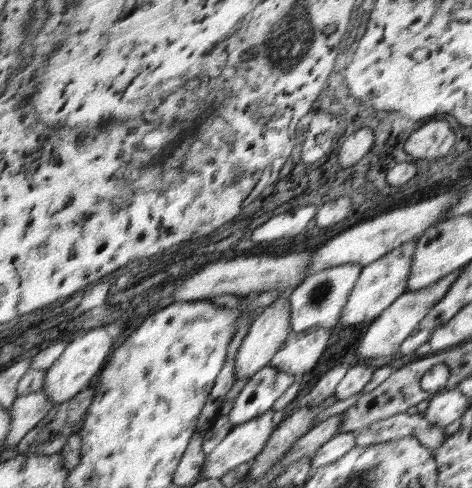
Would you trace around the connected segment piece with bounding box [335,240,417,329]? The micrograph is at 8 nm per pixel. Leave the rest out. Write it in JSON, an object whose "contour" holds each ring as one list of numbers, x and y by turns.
{"contour":[[412,240,382,256,382,259,377,262,366,266,349,296,348,306,344,309,340,323,335,329,339,329,343,325,356,325,364,321,373,321,381,316,382,312,385,312,386,308,389,308,397,299,400,299,408,287,409,277,413,270,413,260,416,259,416,251,417,242]]}

